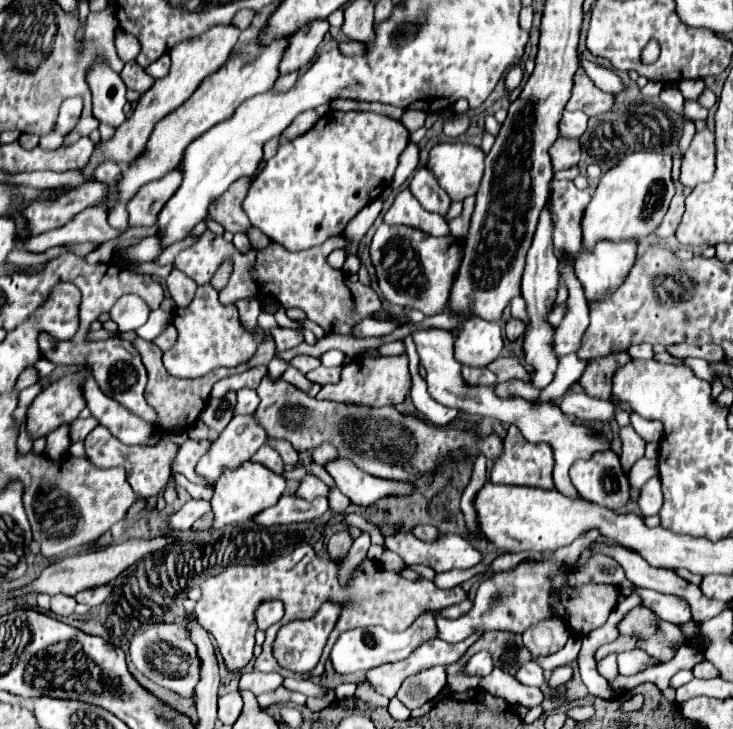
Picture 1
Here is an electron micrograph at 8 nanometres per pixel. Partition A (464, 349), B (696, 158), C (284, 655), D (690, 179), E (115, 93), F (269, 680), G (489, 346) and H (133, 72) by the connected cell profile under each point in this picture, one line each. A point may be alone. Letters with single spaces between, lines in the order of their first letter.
A G
B D
C
E
F
H

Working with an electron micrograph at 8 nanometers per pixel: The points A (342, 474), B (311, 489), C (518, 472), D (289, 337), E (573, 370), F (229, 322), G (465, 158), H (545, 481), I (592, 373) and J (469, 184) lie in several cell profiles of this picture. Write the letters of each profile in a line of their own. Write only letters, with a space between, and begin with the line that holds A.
A
B
C H
D
E
F
G J
I

